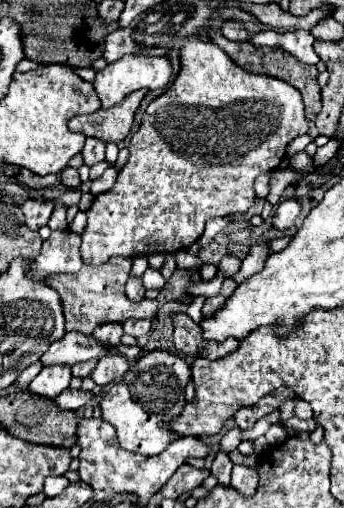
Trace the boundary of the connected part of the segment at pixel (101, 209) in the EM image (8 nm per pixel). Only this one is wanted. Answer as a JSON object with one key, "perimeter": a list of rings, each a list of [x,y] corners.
{"perimeter":[[[187,40],[181,48],[181,72],[179,72],[177,80],[173,82],[173,86],[147,106],[139,130],[131,136],[131,142],[129,142],[131,156],[129,156],[127,164],[119,170],[115,186],[103,194],[97,194],[91,208],[87,210],[87,226],[81,234],[81,238],[83,238],[81,256],[83,256],[85,264],[103,264],[115,254],[131,258],[135,254],[169,254],[169,252],[179,252],[183,248],[189,248],[203,234],[203,226],[207,220],[219,218],[219,216],[225,218],[225,216],[249,210],[257,200],[255,190],[253,190],[255,178],[263,172],[271,172],[283,160],[287,144],[305,132],[307,132],[307,118],[305,118],[305,110],[303,110],[303,100],[301,100],[301,94],[293,86],[289,86],[287,82],[283,82],[279,78],[245,72],[241,66],[233,64],[233,60],[229,60],[229,56],[213,42]]]}

